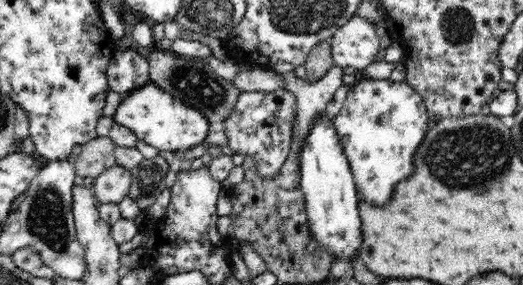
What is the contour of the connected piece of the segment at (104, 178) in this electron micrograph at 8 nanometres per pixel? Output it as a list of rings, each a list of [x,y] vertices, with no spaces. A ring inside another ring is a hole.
[[[116,164],[95,178],[91,190],[96,201],[119,204],[130,193],[131,183],[131,170]]]

